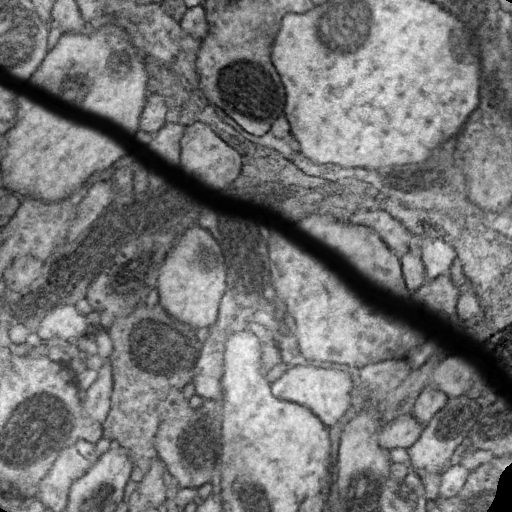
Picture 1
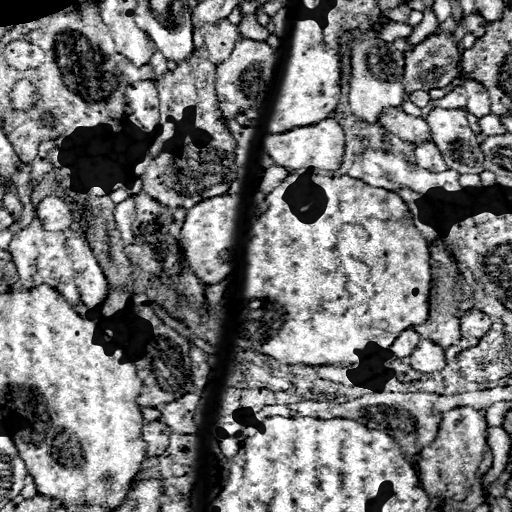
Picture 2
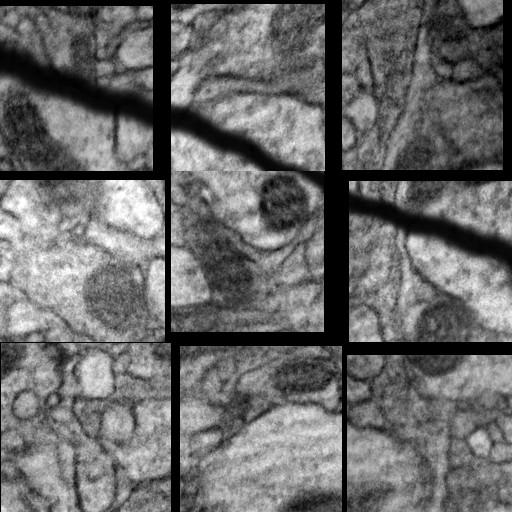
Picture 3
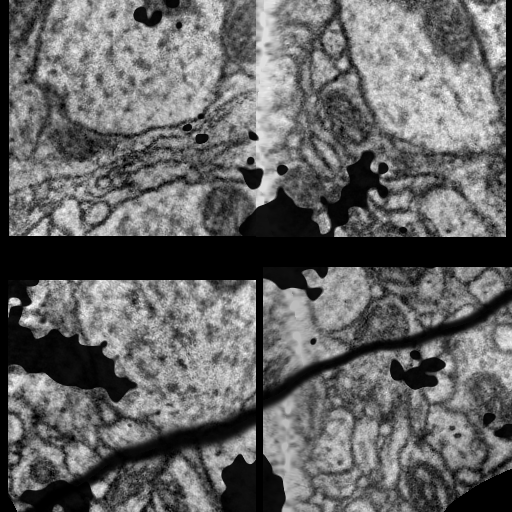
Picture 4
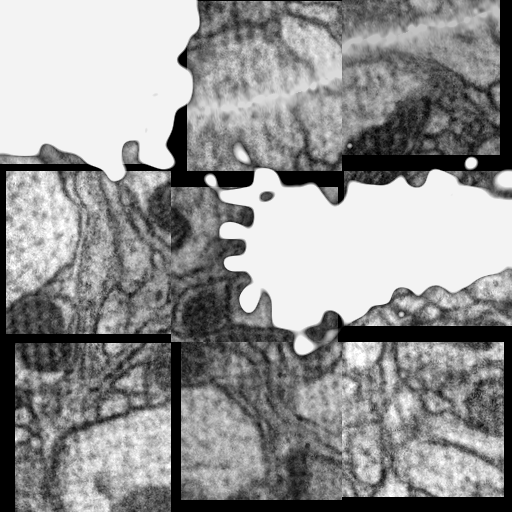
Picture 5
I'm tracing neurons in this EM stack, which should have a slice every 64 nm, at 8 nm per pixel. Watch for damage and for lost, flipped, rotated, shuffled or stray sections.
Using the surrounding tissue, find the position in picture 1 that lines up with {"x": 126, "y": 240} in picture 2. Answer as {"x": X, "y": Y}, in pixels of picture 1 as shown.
{"x": 109, "y": 260}

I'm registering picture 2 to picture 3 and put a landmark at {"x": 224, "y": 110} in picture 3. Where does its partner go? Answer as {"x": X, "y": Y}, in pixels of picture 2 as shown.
{"x": 407, "y": 229}

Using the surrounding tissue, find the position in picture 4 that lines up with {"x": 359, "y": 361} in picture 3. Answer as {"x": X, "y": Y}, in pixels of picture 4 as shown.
{"x": 293, "y": 79}

